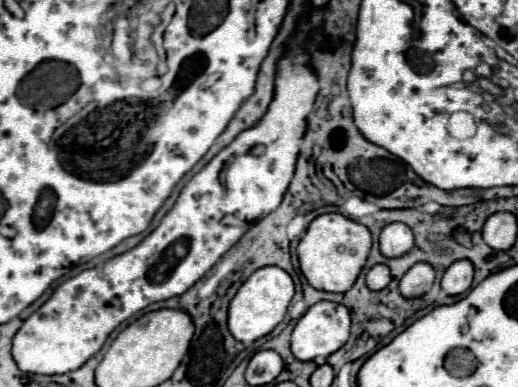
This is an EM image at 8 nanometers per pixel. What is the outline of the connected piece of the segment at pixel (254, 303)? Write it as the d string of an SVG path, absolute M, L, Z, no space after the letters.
M278 266L258 268L236 292L228 308L228 328L232 336L244 344L252 344L254 340L270 334L284 318L286 308L294 296L292 278Z

